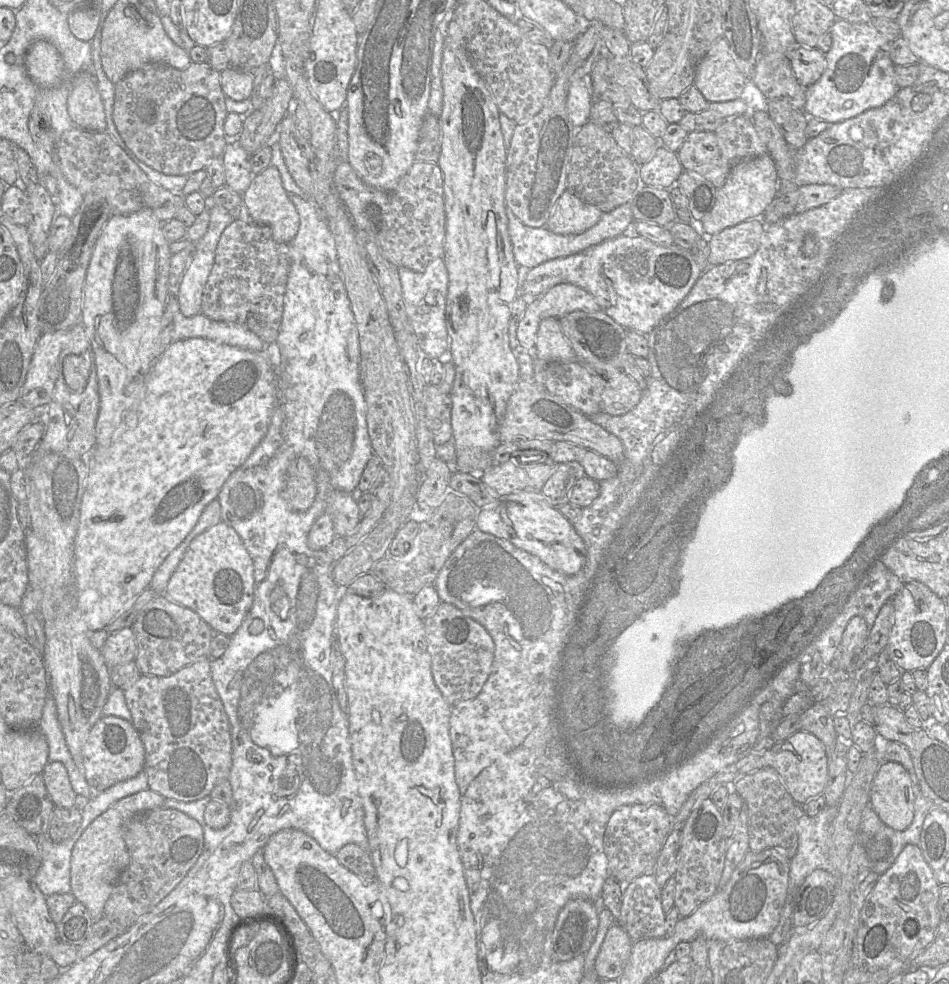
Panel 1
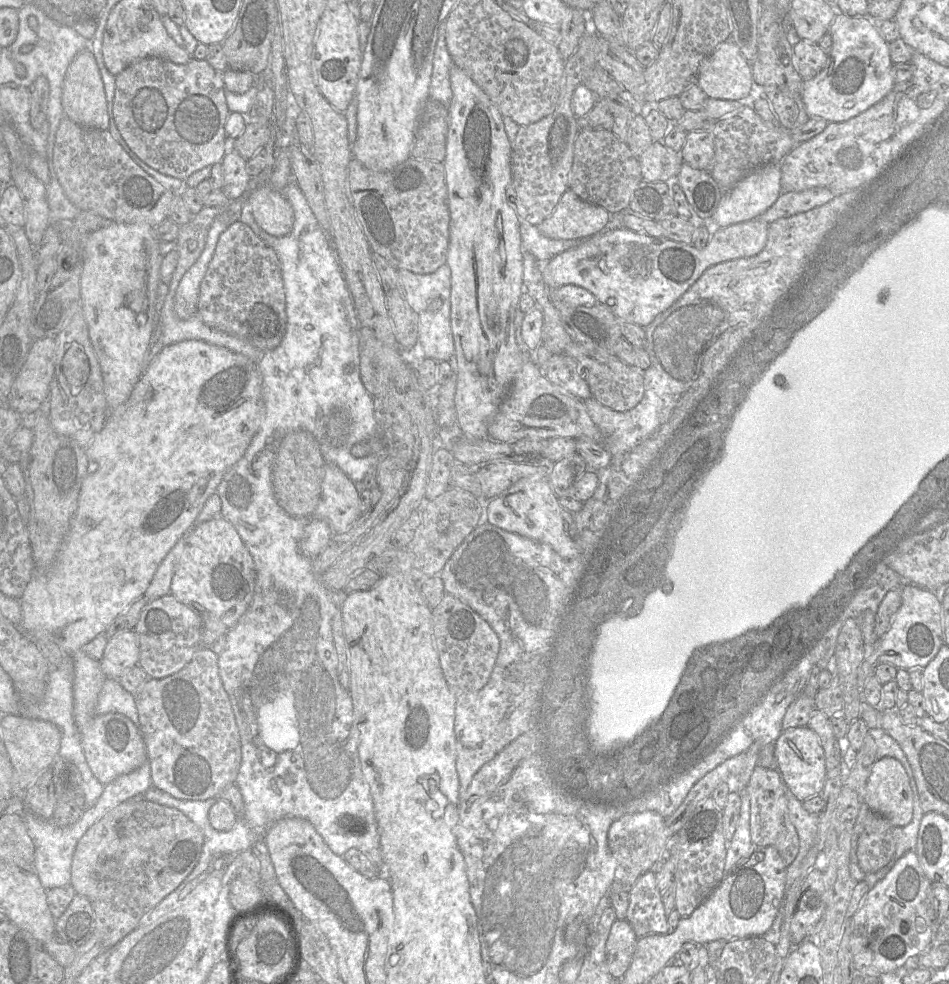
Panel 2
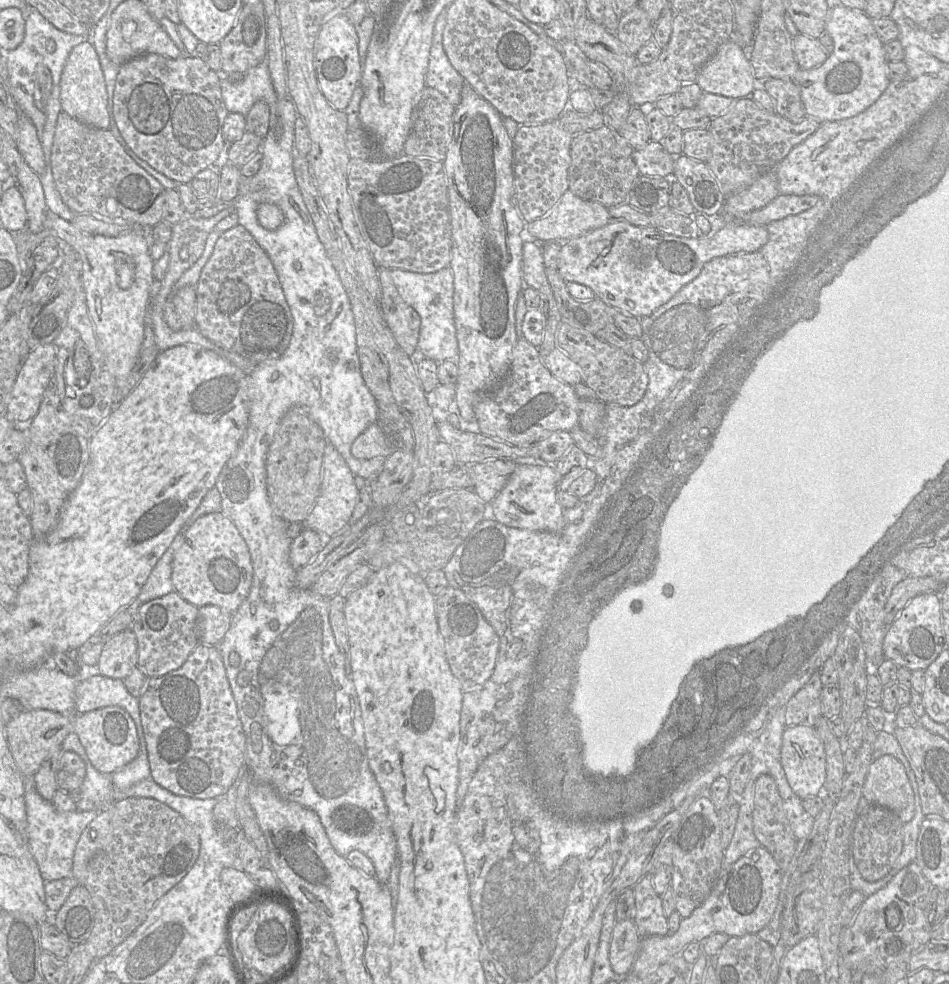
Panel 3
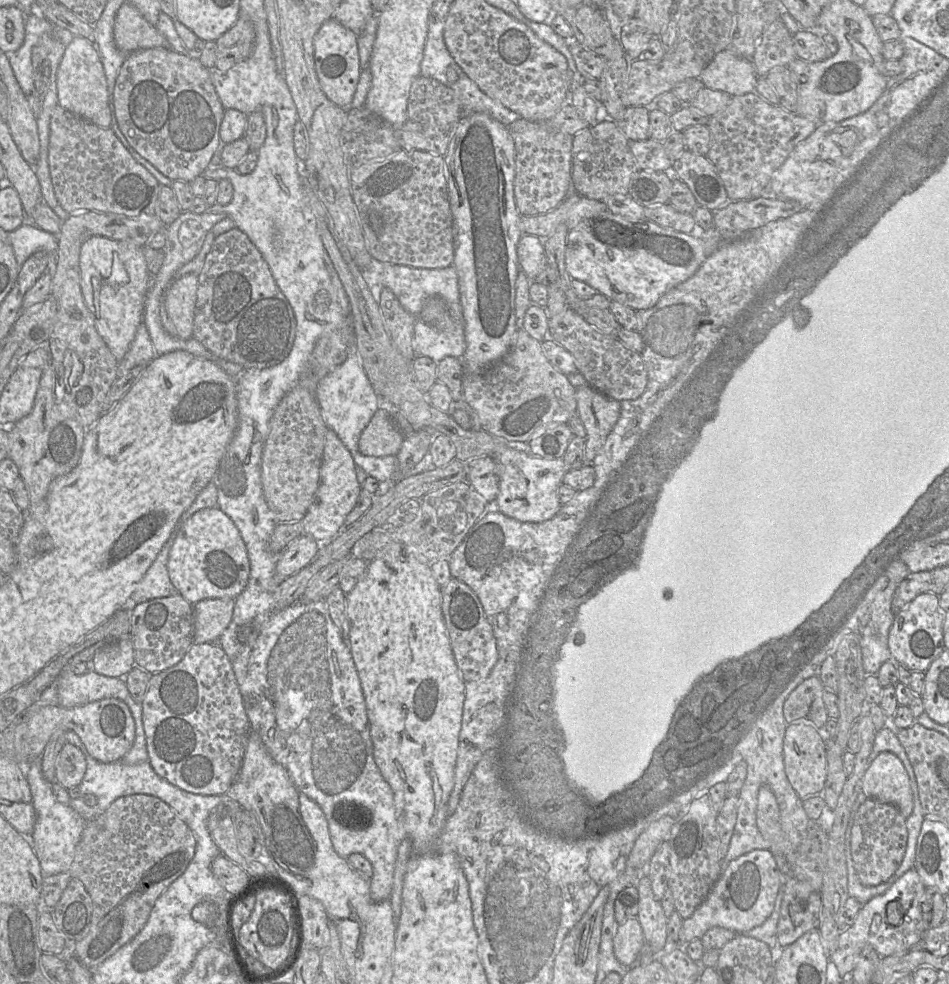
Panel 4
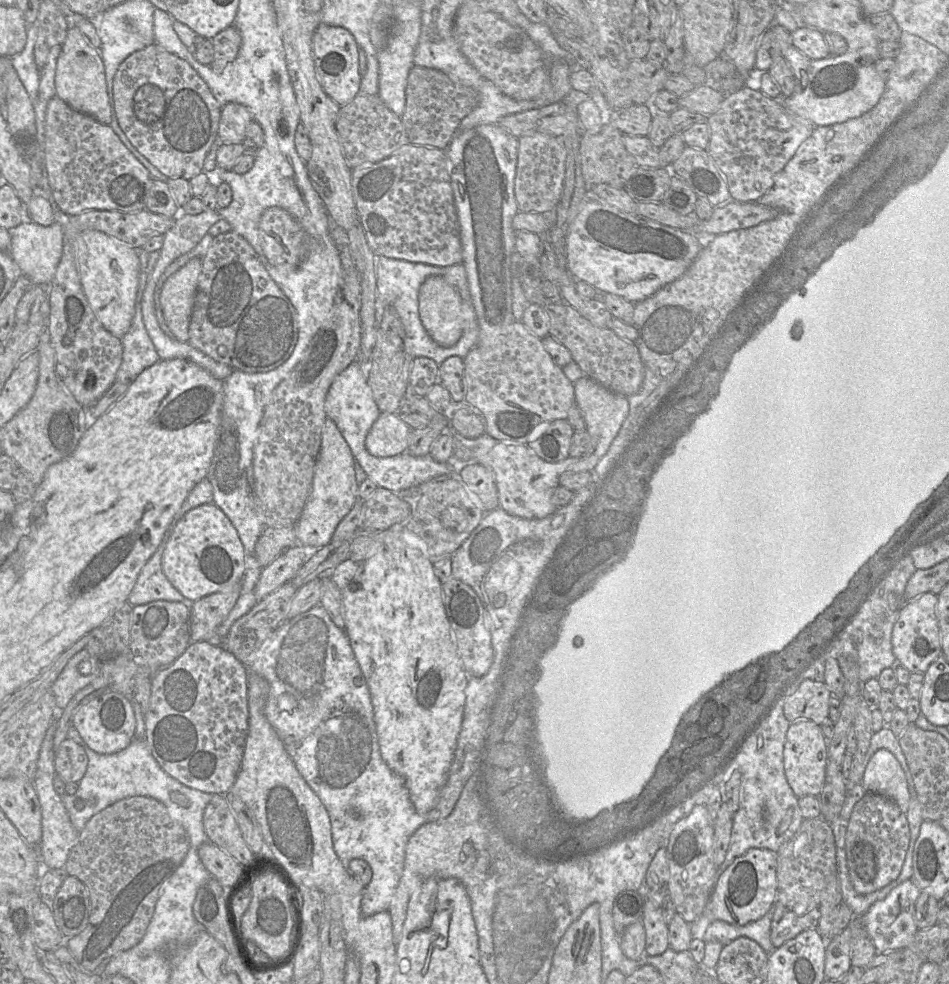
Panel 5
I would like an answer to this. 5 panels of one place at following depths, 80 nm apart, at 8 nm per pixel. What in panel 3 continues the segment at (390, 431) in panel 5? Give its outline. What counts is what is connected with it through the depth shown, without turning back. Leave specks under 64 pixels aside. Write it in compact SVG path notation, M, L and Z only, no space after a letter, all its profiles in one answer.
M377 422L369 425L351 445L351 453L358 459L388 457L394 449Z

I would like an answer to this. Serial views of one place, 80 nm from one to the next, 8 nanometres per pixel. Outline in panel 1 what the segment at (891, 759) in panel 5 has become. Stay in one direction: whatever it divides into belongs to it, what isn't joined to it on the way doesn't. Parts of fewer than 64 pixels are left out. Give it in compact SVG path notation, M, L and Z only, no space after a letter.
M882 762L870 788L869 804L880 820L897 831L907 829L914 817L915 796L905 768L897 762Z

